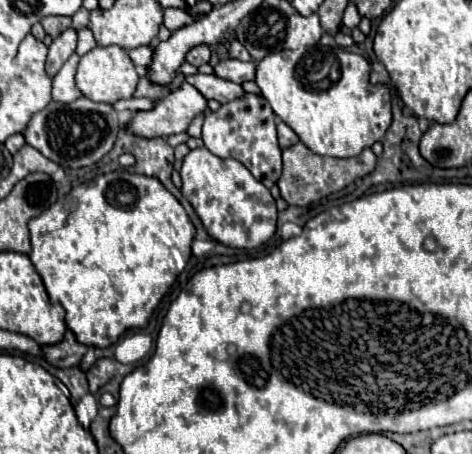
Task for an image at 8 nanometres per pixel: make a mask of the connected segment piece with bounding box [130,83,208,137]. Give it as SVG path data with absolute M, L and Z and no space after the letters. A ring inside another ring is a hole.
M184 83L168 97L156 101L152 111L134 113L134 117L130 119L130 131L140 137L166 137L184 133L192 119L206 109L206 97L202 97L202 93L194 89L194 85Z

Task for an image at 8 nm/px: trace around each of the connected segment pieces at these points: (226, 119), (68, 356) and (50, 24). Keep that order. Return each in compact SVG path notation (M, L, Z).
M246 93L242 99L224 103L218 111L208 113L202 125L202 141L214 155L224 159L232 157L244 163L250 173L266 187L272 187L281 175L282 149L278 144L274 111L264 101L264 97Z
M66 331L64 339L60 343L44 347L44 357L50 365L68 369L68 367L78 367L78 361L82 359L82 353L86 353L86 349L88 347L78 343L78 339L74 337L72 331Z
M44 17L42 19L42 27L52 39L56 39L62 31L72 27L72 19L70 17Z

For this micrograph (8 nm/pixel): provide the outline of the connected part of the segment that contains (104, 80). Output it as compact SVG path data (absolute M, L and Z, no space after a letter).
M116 45L94 47L92 51L80 57L80 63L76 69L76 85L80 93L92 101L116 103L120 99L130 99L134 95L134 89L138 85L138 73L122 47L116 47Z

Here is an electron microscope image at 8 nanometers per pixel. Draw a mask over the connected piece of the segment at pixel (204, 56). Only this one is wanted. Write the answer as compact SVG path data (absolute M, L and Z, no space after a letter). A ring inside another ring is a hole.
M198 45L198 47L194 47L194 49L188 53L186 61L192 63L194 67L200 67L200 65L204 65L204 63L210 61L210 49L208 49L206 45Z

